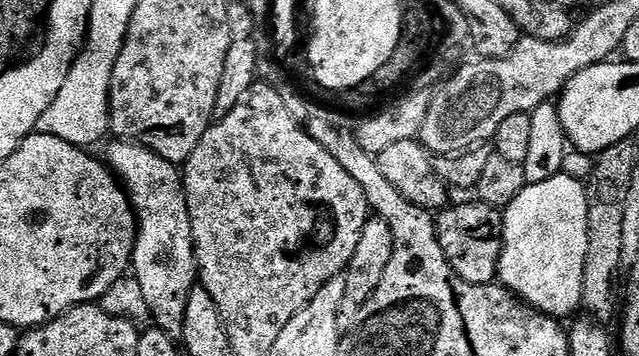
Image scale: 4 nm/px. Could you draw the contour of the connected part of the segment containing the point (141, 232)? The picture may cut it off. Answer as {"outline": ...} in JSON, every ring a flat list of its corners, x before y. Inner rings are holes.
{"outline":[[112,139,107,145,106,164,118,178,124,192,128,194,128,202,136,214,136,246,132,252,131,276,136,277,139,286,142,287,143,298,146,299,146,305,151,313,151,324,157,329,166,331,171,337,183,338,186,303,190,291,198,284,196,256,190,231,190,207,186,203,184,190,184,174,174,162,162,159,162,155,158,155,150,147,139,145,136,141]]}

